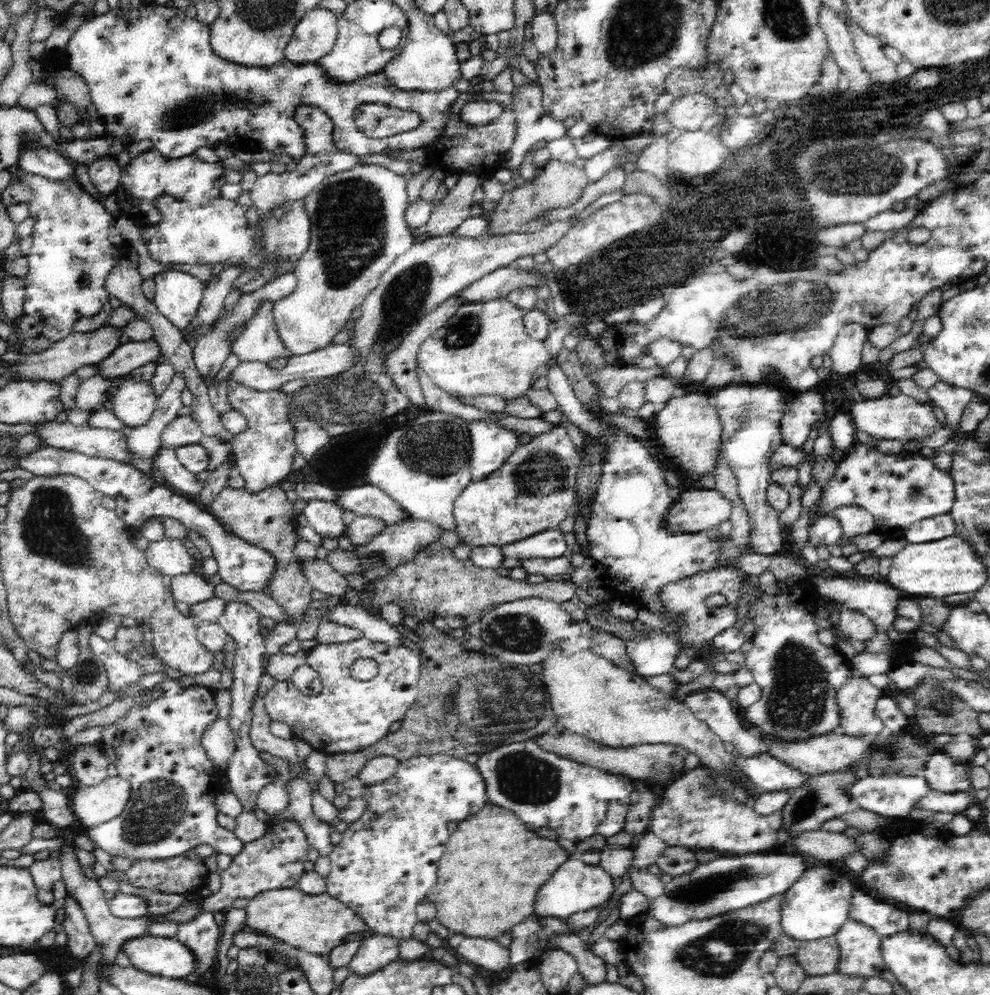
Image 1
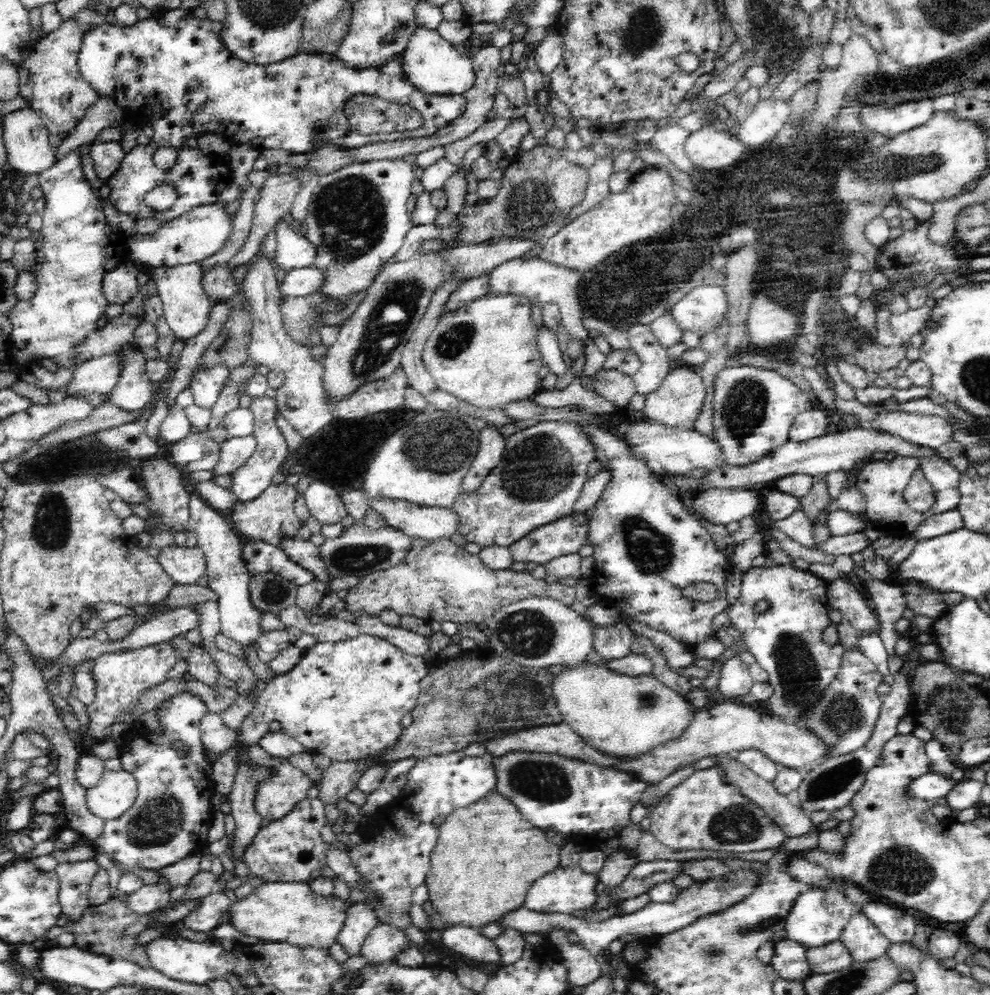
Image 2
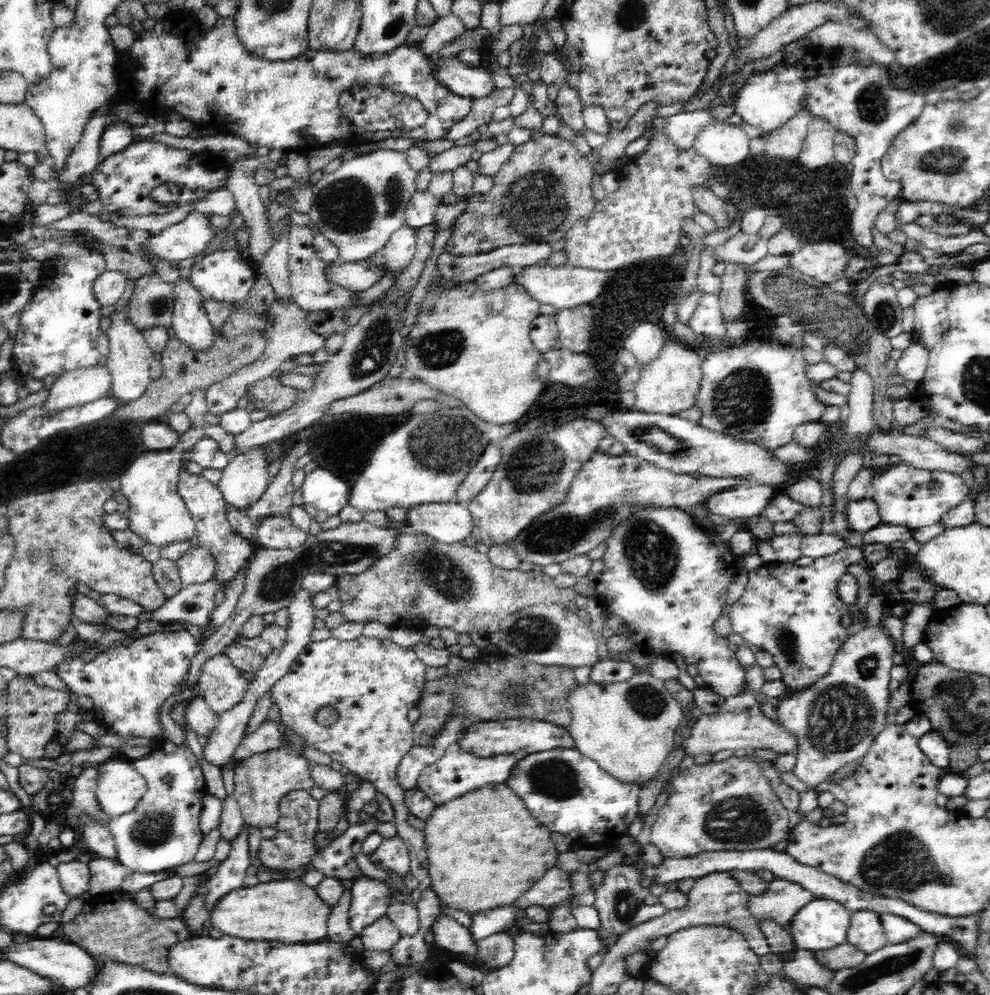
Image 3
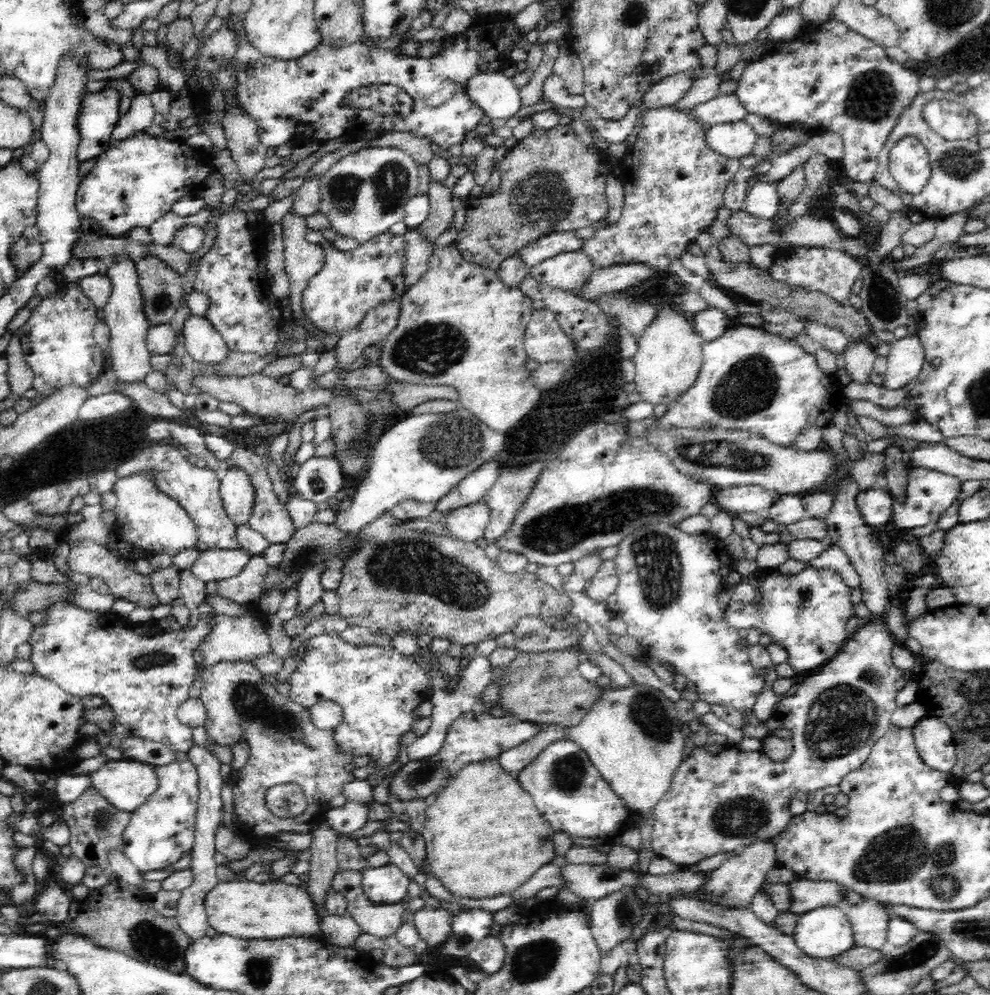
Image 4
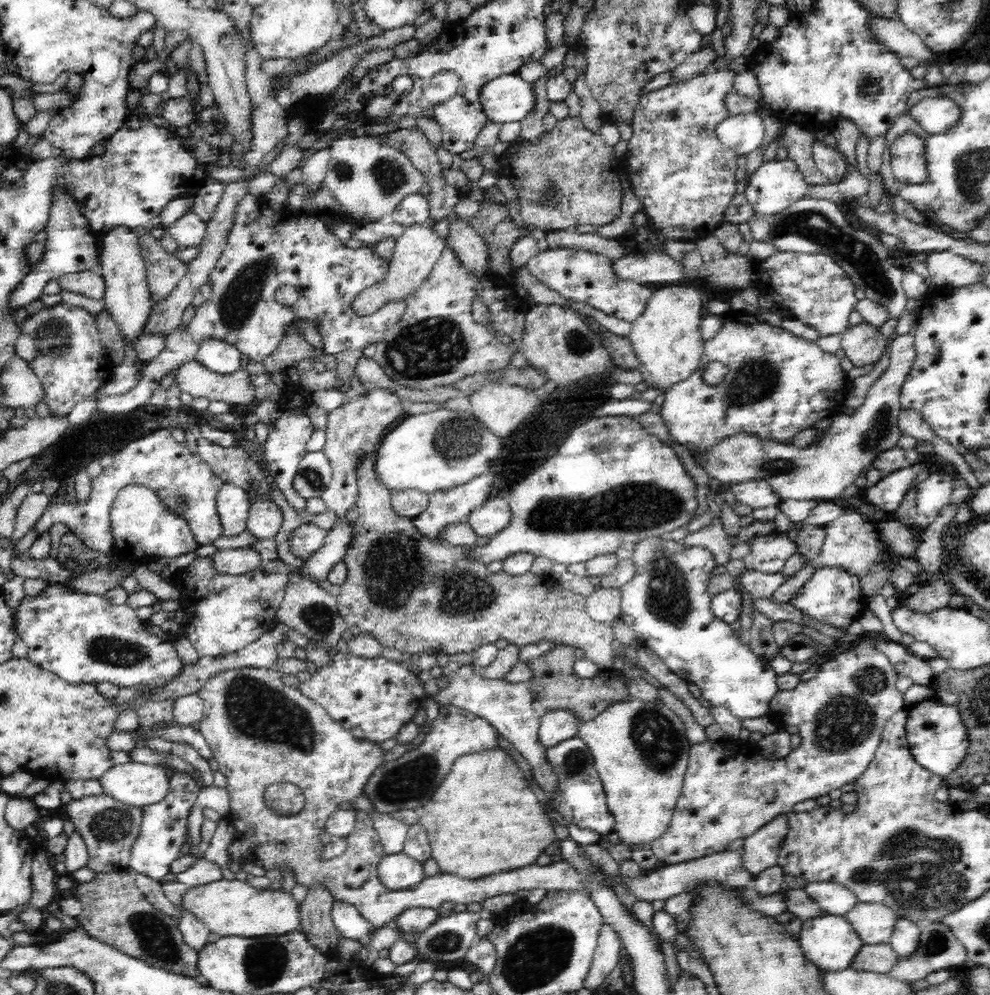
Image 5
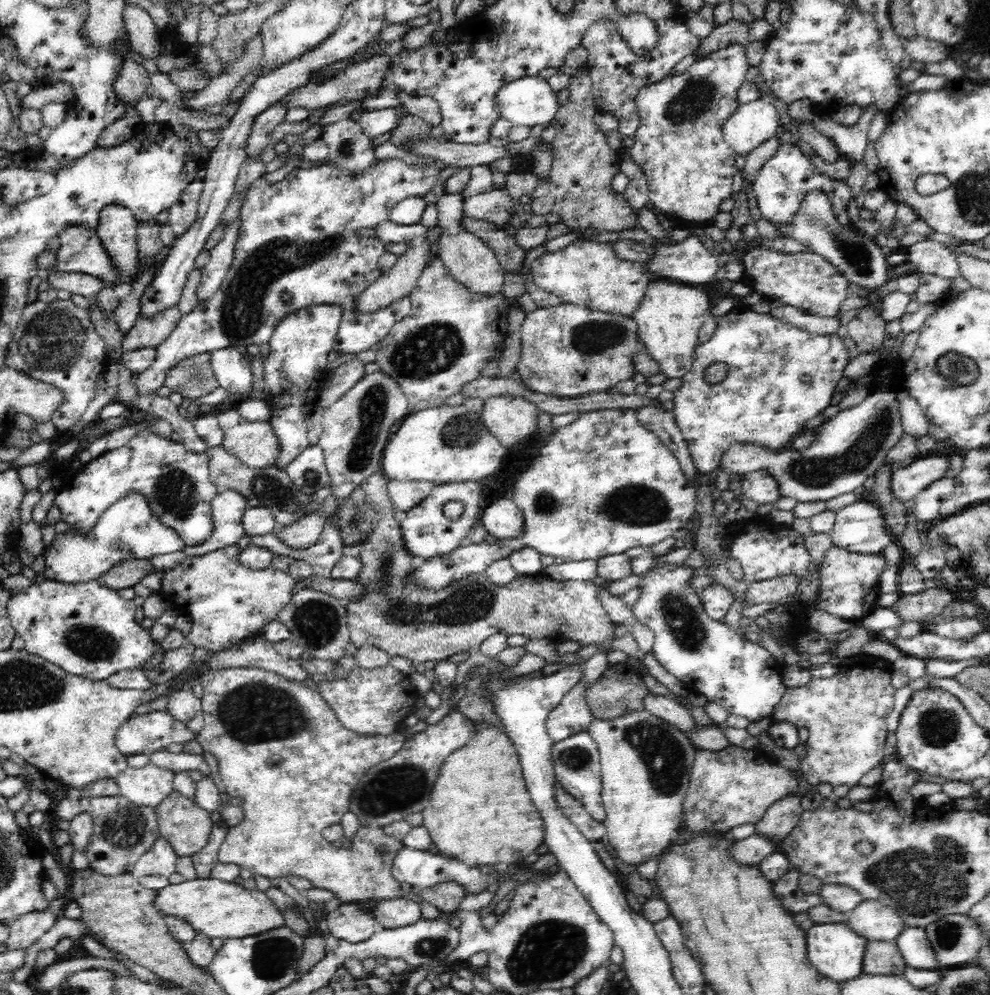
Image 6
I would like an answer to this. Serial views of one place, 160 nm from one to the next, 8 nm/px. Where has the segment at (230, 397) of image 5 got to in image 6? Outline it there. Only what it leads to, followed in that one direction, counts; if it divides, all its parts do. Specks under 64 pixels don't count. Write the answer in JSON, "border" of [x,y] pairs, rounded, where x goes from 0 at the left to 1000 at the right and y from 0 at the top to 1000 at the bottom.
{"border":[[[212,355],[197,356],[182,363],[168,375],[166,388],[194,403],[222,388],[212,366]]]}

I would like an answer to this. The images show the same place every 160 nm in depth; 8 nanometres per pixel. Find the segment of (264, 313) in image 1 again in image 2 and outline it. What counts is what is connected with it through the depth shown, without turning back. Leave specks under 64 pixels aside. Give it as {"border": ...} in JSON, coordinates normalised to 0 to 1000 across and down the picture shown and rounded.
{"border":[[[261,251],[261,255],[252,266],[253,269],[245,282],[245,294],[255,310],[255,332],[251,346],[252,364],[288,374],[289,384],[275,396],[293,428],[296,428],[305,440],[313,440],[330,426],[338,425],[337,414],[330,407],[328,399],[326,365],[315,361],[314,351],[302,347],[287,331],[283,317],[284,295],[279,282],[279,272],[275,268],[274,260],[267,255],[267,251]]]}

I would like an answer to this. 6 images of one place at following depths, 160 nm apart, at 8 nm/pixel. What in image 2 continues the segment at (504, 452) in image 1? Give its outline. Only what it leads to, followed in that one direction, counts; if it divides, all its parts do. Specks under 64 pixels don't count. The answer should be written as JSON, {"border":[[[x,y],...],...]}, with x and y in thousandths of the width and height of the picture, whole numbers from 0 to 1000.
{"border":[[[490,429],[485,432],[482,456],[478,466],[468,480],[467,493],[483,492],[488,482],[496,475],[508,459],[510,439],[501,429]]]}

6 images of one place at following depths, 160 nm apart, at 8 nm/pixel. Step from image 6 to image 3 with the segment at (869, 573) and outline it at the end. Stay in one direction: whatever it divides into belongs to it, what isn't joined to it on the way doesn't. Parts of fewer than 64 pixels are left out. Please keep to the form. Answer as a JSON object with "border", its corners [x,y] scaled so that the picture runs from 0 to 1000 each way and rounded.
{"border":[[[890,525],[881,533],[868,538],[869,547],[853,550],[844,557],[835,560],[822,562],[819,568],[785,564],[771,567],[764,573],[756,573],[757,584],[753,594],[743,605],[736,609],[736,623],[740,635],[748,637],[752,645],[765,650],[768,655],[778,655],[782,658],[783,669],[790,674],[789,683],[795,690],[796,697],[816,693],[836,677],[848,649],[858,640],[855,631],[848,626],[851,619],[857,616],[857,609],[848,602],[846,583],[856,574],[857,569],[871,565],[873,547],[898,548],[905,543],[919,543],[922,541],[921,537],[922,534],[916,529],[901,529],[901,527]]]}

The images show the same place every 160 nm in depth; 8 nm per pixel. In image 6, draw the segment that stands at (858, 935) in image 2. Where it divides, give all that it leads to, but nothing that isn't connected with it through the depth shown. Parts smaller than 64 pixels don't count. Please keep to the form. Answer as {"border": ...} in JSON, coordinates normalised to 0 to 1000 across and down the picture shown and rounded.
{"border":[[[873,904],[860,915],[857,929],[877,946],[903,947],[913,935],[913,924],[891,906]]]}

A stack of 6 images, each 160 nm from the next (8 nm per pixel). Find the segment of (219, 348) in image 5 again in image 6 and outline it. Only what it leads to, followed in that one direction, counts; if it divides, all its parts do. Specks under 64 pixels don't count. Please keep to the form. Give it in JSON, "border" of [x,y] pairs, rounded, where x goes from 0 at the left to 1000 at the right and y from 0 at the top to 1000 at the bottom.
{"border":[[[230,349],[212,354],[214,372],[226,392],[241,396],[243,402],[252,400],[257,386],[253,365],[239,349]]]}

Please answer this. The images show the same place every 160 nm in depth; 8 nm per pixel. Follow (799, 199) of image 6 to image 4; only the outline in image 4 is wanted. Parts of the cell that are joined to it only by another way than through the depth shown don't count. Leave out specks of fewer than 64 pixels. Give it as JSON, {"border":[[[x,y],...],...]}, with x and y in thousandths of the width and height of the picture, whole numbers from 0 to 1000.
{"border":[[[764,183],[755,192],[752,212],[759,217],[781,219],[790,213],[787,186],[782,183]]]}

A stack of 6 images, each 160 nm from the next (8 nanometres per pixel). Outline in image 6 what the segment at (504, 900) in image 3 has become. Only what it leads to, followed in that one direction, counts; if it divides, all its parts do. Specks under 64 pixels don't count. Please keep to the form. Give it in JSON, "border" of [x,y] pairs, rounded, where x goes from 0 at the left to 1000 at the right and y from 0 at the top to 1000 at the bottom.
{"border":[[[486,730],[481,731],[481,740],[477,742],[476,745],[472,746],[471,750],[464,752],[461,756],[458,756],[445,770],[443,779],[438,787],[438,792],[436,792],[435,804],[433,810],[426,813],[428,830],[433,834],[433,839],[440,848],[442,856],[446,857],[451,861],[457,861],[457,864],[463,864],[469,866],[469,869],[478,870],[489,870],[489,868],[503,868],[503,866],[517,866],[517,868],[525,868],[525,866],[519,866],[521,862],[517,860],[519,856],[523,856],[525,852],[525,864],[529,860],[533,860],[535,857],[539,856],[545,848],[549,847],[549,828],[543,820],[543,814],[541,810],[537,808],[537,802],[533,798],[533,792],[531,792],[531,786],[529,786],[529,780],[527,780],[527,770],[525,770],[524,758],[520,753],[519,747],[512,740],[511,737],[505,736],[501,730]]]}

